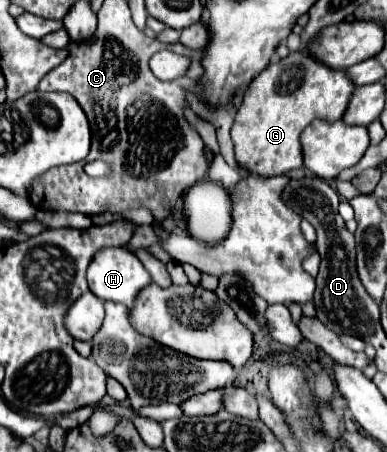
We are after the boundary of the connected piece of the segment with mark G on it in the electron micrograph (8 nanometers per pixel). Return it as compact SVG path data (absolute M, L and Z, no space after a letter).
M303 51L291 53L289 57L281 59L279 63L271 63L263 73L259 73L251 85L245 89L243 103L237 109L235 123L231 129L231 139L235 145L235 161L239 167L243 167L249 173L257 173L259 177L275 177L283 175L287 171L303 167L303 155L301 155L301 143L299 135L301 131L313 121L313 119L323 119L323 121L339 121L349 105L351 93L355 85L347 81L345 71L333 71L321 63L317 63L313 57L309 57Z

